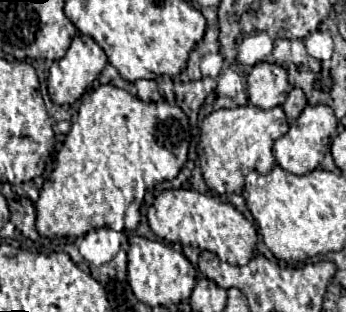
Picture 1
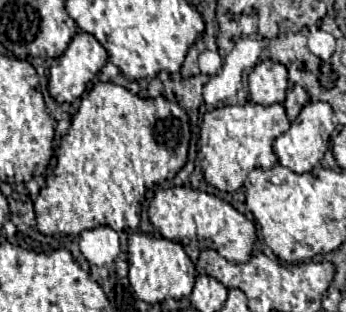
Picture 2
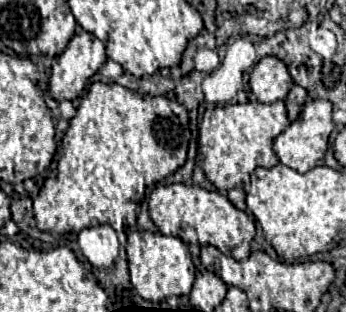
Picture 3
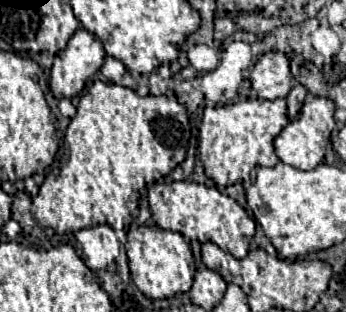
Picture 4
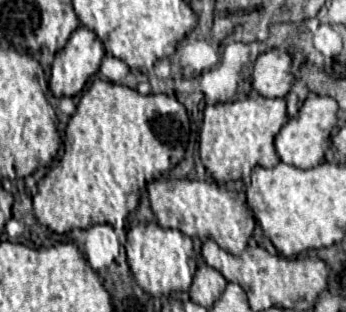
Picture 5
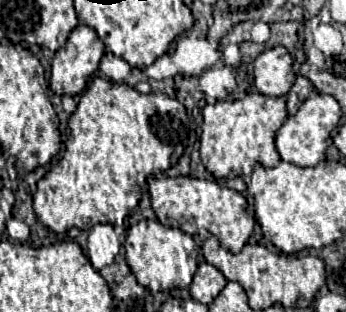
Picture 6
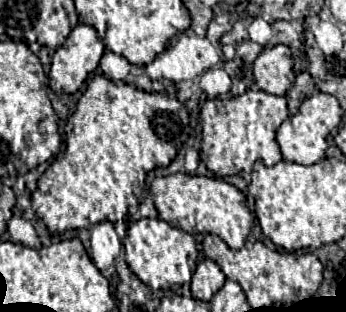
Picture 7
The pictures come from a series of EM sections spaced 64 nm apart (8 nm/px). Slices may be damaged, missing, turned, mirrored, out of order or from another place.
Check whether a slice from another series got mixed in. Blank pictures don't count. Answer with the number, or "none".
none

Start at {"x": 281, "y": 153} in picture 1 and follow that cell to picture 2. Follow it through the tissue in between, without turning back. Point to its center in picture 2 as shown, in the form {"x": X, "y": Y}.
{"x": 301, "y": 149}

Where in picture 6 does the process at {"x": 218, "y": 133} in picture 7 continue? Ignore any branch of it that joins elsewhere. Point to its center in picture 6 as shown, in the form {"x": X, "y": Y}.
{"x": 236, "y": 135}

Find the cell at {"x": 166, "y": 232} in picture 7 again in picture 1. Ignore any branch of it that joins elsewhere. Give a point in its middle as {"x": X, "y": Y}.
{"x": 158, "y": 275}

